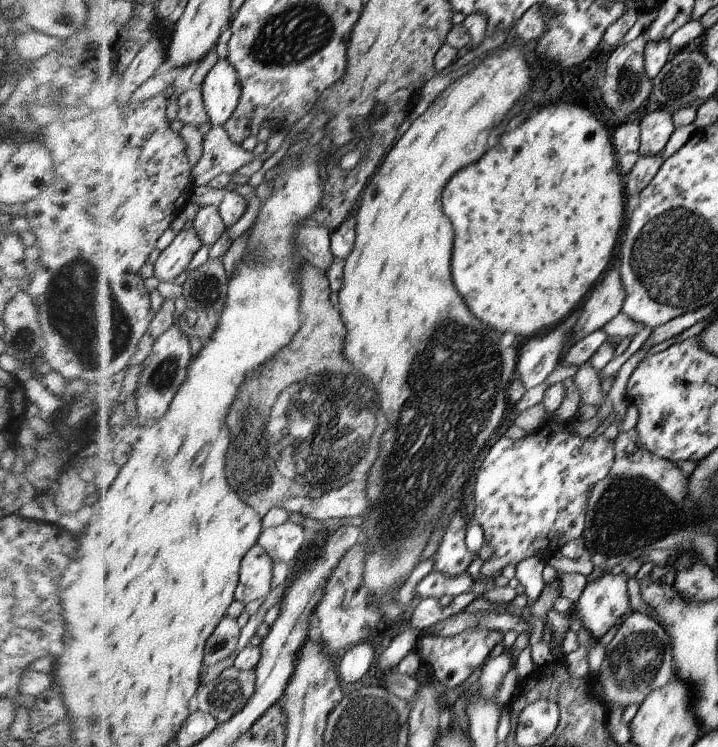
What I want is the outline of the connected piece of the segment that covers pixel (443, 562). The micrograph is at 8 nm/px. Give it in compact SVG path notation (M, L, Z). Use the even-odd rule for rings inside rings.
M458 509L451 513L444 535L439 541L438 550L434 553L434 571L440 571L446 576L460 576L467 572L470 560L478 555L478 550L472 554L466 544L466 524L462 522L464 512Z

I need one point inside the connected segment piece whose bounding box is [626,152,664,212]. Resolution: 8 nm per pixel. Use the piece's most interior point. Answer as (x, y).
(647, 166)

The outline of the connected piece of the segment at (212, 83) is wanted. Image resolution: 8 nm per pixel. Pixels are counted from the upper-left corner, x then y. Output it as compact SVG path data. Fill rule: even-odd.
M219 60L202 83L206 107L213 126L228 124L242 102L243 87L230 60Z

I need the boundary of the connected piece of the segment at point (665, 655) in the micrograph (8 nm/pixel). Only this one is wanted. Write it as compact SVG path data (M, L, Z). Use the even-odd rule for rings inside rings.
M632 611L624 620L616 636L607 644L606 655L602 668L598 674L598 683L602 684L602 701L610 704L610 709L631 707L634 704L642 704L658 688L663 688L667 683L675 679L677 668L673 656L673 641L669 632L650 616L642 612Z

